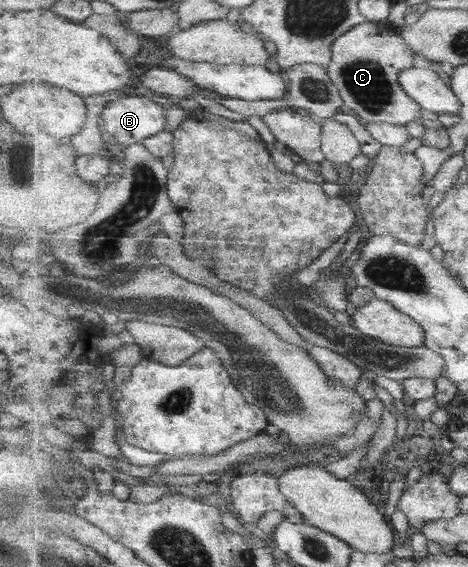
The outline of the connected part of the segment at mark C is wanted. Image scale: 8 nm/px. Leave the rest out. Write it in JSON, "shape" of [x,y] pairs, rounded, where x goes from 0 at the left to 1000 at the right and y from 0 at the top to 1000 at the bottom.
{"shape":[[[782,35],[731,60],[709,78],[709,108],[703,116],[697,116],[701,132],[720,152],[735,183],[750,190],[774,215],[863,220],[870,215],[891,213],[900,206],[902,187],[885,173],[878,173],[853,146],[853,129],[868,120],[891,115],[897,106],[878,88],[874,78],[865,74],[855,56],[844,56],[844,49],[835,51],[835,42],[829,37],[812,42]]]}

